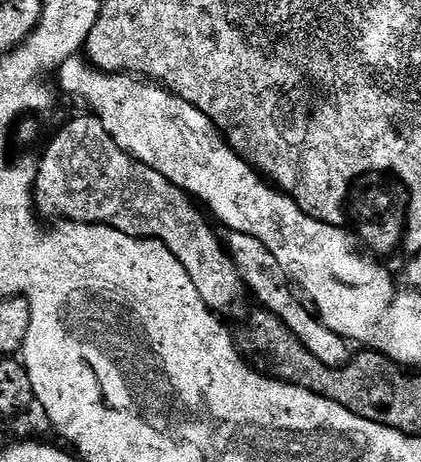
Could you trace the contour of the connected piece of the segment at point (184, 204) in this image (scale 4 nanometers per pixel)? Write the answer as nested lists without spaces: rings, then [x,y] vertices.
[[[95,116],[87,117],[76,118],[73,122],[66,123],[57,132],[56,139],[49,144],[44,159],[39,159],[34,183],[34,205],[39,217],[44,220],[60,218],[56,220],[109,226],[118,232],[126,232],[126,236],[154,238],[166,248],[170,248],[174,256],[178,256],[182,268],[190,272],[190,280],[194,280],[198,296],[202,296],[209,308],[223,312],[231,306],[238,305],[240,297],[246,294],[246,285],[236,267],[235,257],[228,253],[222,238],[216,235],[217,227],[209,221],[205,211],[184,191],[179,190],[170,180],[166,180],[166,176],[142,164],[132,154],[123,150]]]

